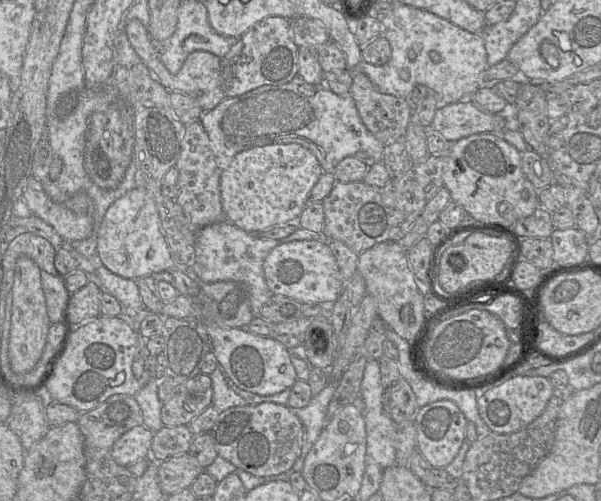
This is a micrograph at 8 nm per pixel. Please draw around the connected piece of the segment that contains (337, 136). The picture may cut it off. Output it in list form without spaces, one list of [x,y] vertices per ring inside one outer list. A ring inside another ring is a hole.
[[[300,75],[286,84],[267,84],[239,96],[226,97],[213,110],[204,111],[200,121],[221,171],[229,166],[238,153],[275,144],[302,145],[316,156],[325,172],[333,172],[343,159],[354,156],[358,151],[367,153],[374,162],[382,163],[384,158],[384,144],[362,122],[351,94],[335,94],[325,84],[307,83]]]

